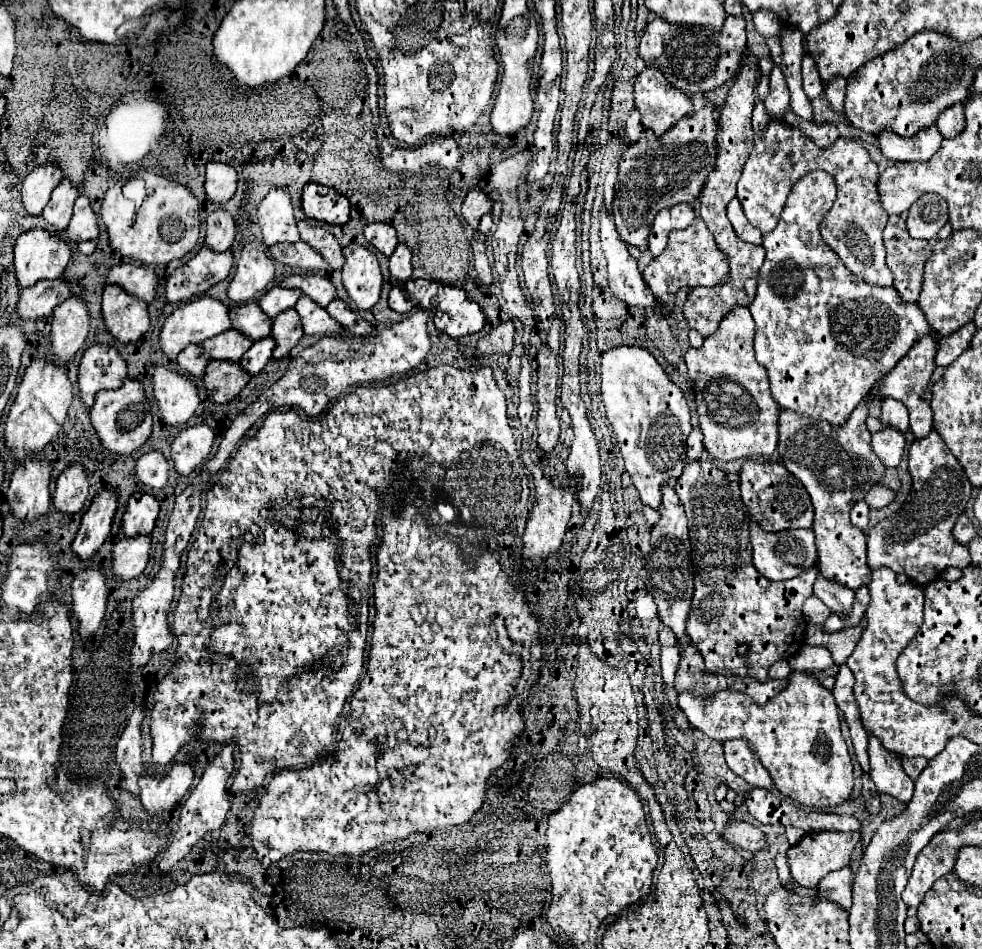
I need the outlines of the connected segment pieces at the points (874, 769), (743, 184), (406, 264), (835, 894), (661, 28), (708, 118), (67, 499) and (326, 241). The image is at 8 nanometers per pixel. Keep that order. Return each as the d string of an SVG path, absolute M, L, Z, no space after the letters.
M868 734L868 756L870 756L870 778L876 788L884 794L894 796L900 802L908 802L914 792L914 780L902 768L900 756L884 750L880 738Z
M768 122L762 136L756 134L754 150L744 164L742 176L738 180L738 198L742 202L748 222L762 234L776 228L792 184L796 184L808 170L826 170L832 174L838 196L830 212L824 216L822 240L840 256L844 266L856 274L860 280L872 286L892 286L892 272L886 266L886 252L882 242L884 230L884 210L876 192L878 166L870 158L868 150L850 138L838 138L830 148L818 148L806 134L782 122Z
M398 244L394 254L388 258L388 268L390 268L390 276L392 280L398 282L406 282L412 276L412 264L410 264L410 250L404 244Z
M844 866L838 872L832 872L820 880L816 886L816 896L812 896L812 902L820 900L832 900L840 902L846 911L852 906L852 872L848 866Z
M656 16L652 22L648 22L640 38L638 52L644 58L646 66L658 68L668 82L672 82L680 90L686 90L686 94L692 96L694 92L714 90L716 86L730 80L736 68L740 66L744 48L746 48L746 36L744 36L742 16L728 16L724 20L720 34L712 34L702 26L698 28L698 26L668 24Z
M704 102L702 110L684 116L666 134L656 136L652 134L652 130L644 130L640 140L628 146L626 154L620 158L620 172L612 202L612 216L616 222L616 230L624 242L634 244L638 248L646 248L648 230L654 222L654 216L662 208L680 202L694 202L700 196L706 178L714 172L716 166L716 154L718 154L716 112L718 110L712 102Z
M68 466L56 480L52 504L60 514L78 514L88 496L88 480L80 466Z
M298 222L298 232L304 242L308 242L314 250L318 250L324 256L330 270L340 270L340 266L344 264L342 246L336 242L336 238L328 230L310 222Z

